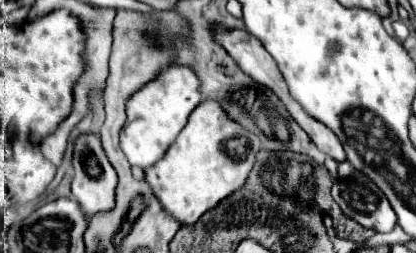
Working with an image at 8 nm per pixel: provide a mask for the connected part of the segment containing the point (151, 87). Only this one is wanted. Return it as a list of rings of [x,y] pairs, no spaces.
[[[171,65],[163,69],[153,81],[135,91],[125,105],[127,121],[119,133],[119,143],[129,163],[143,169],[157,163],[165,155],[167,147],[181,133],[187,117],[201,103],[201,99],[203,97],[199,91],[199,77],[189,65]]]

